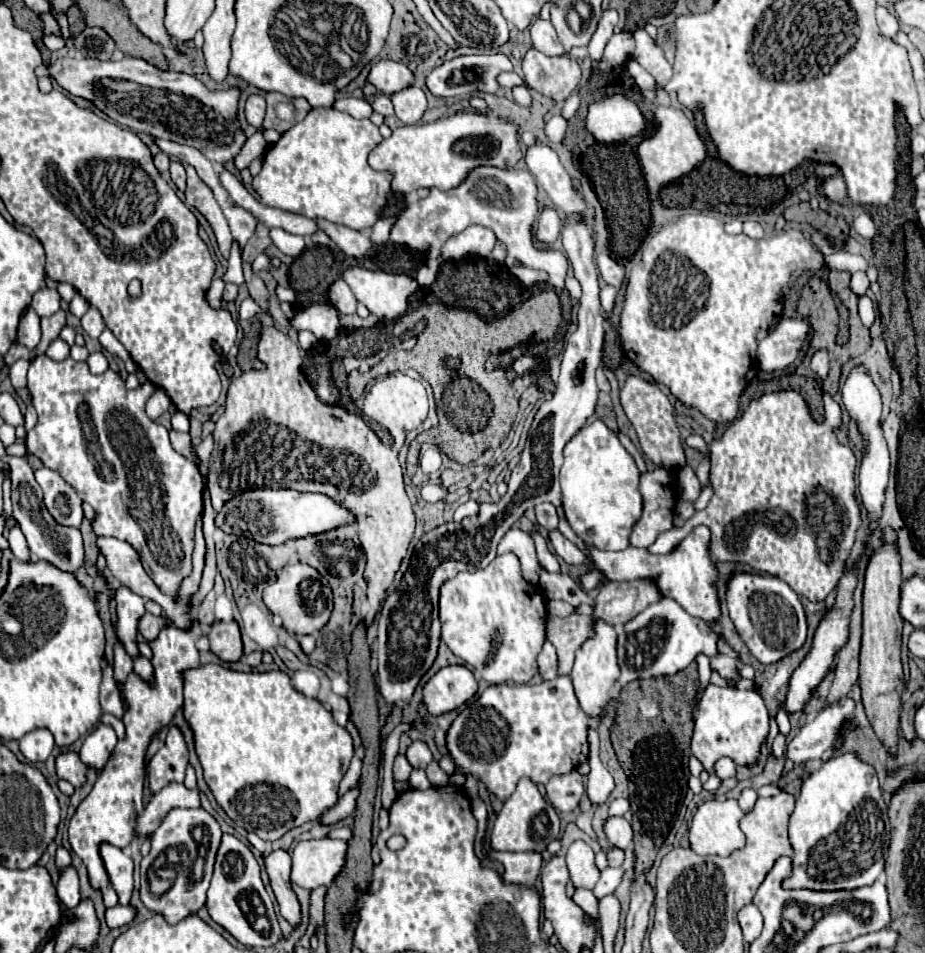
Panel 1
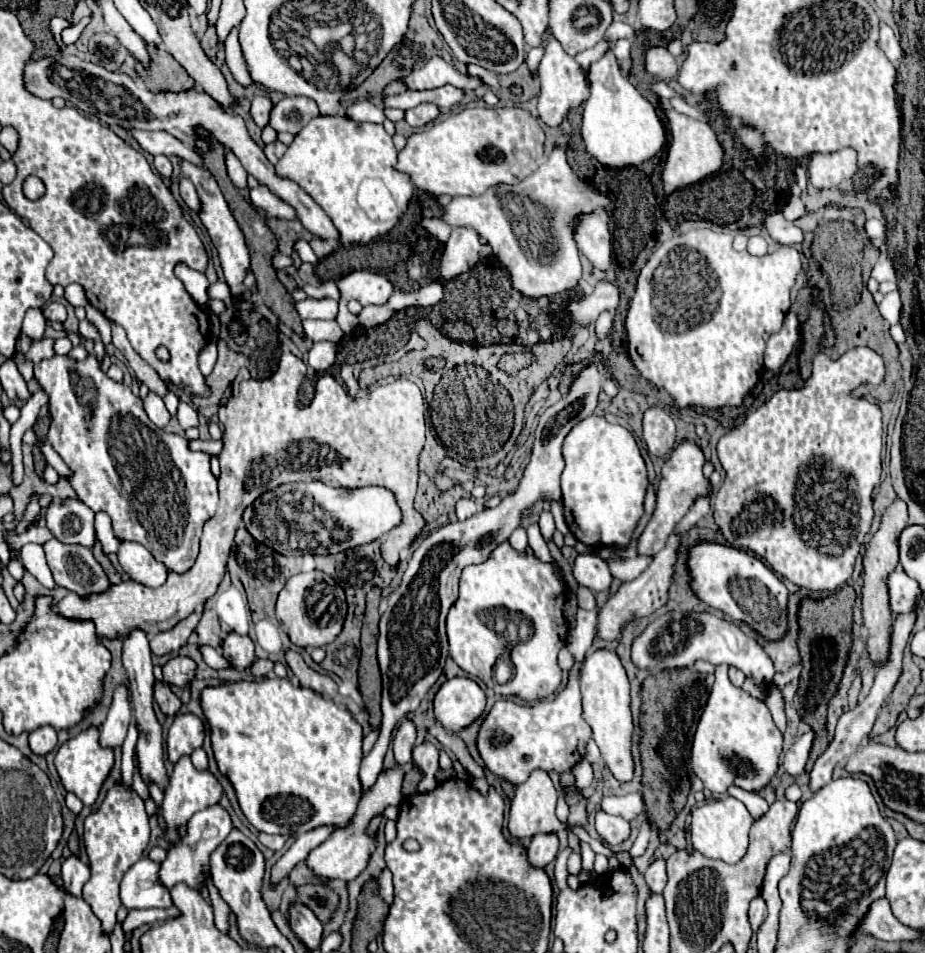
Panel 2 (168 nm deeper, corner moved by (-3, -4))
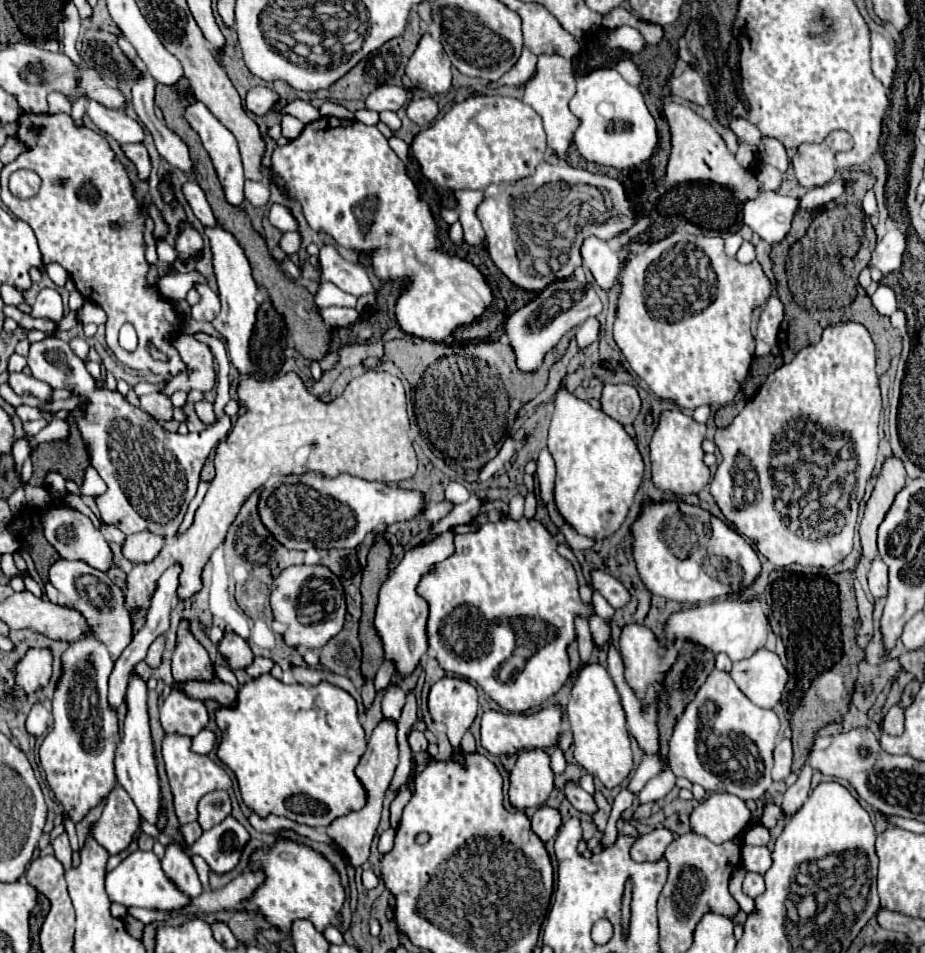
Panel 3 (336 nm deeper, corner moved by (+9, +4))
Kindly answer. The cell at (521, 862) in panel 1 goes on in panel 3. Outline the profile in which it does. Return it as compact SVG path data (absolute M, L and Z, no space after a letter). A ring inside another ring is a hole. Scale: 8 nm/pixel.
M542 805L532 817L532 829L542 841L552 839L560 825L562 825L560 811L554 807L548 807L548 805Z

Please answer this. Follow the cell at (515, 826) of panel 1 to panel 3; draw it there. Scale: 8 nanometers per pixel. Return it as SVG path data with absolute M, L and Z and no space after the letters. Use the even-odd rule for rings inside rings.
M530 749L530 751L520 751L518 761L514 769L510 771L510 801L516 809L526 809L526 807L540 807L546 803L550 791L554 789L554 771L550 767L550 755L544 749Z

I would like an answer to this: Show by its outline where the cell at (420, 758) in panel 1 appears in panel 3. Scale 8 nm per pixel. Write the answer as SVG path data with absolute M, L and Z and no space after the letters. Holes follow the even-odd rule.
M416 729L410 731L410 735L408 735L408 743L410 743L410 749L412 749L414 753L424 753L426 747L428 747L428 741L426 741L424 733L420 733L420 731L416 731Z

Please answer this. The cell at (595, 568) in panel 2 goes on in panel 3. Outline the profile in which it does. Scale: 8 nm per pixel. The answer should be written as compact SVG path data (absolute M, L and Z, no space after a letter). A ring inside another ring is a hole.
M598 569L592 571L592 587L596 591L600 591L604 595L604 599L614 609L626 607L628 601L630 601L630 591L616 577L612 577L612 575L604 573L604 571L598 571Z

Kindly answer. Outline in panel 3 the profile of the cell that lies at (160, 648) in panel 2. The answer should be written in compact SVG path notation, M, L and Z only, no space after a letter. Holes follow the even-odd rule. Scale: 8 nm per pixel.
M158 637L158 639L150 645L148 655L146 655L146 663L148 663L152 669L160 667L160 663L162 663L162 651L164 651L164 639Z

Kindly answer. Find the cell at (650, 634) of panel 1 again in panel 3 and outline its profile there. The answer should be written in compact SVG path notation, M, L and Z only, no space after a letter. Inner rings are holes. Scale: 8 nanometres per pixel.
M722 599L712 601L696 609L686 609L674 613L666 623L666 641L690 639L710 649L712 653L726 653L732 661L742 661L752 657L758 649L766 645L770 623L764 611L762 599Z

